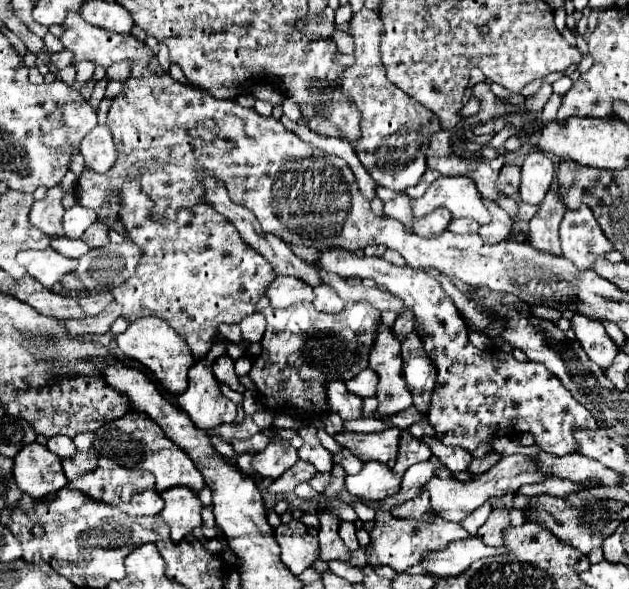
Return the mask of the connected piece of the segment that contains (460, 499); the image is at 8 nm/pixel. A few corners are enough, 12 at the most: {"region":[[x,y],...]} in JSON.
{"region":[[504,456],[466,482],[434,478],[432,508],[452,522],[484,502],[544,482],[538,462]]}

